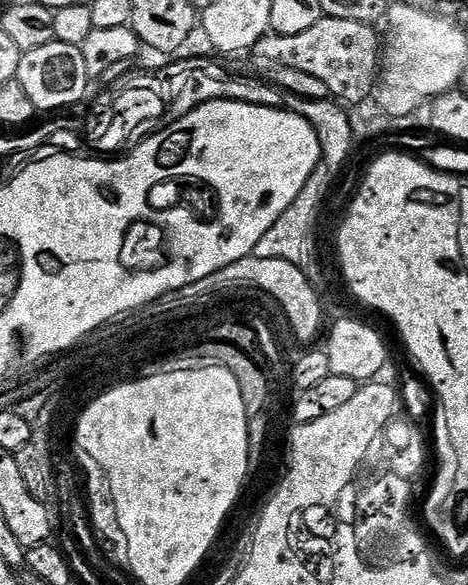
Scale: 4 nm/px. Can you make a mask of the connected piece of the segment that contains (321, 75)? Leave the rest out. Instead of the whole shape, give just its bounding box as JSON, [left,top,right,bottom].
[253,18,381,103]

